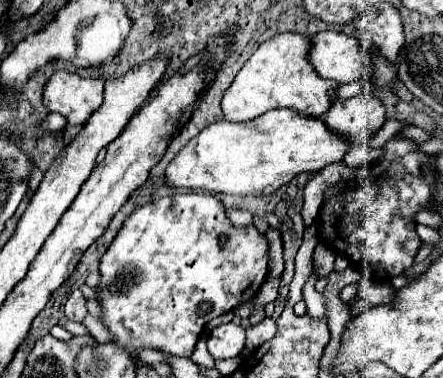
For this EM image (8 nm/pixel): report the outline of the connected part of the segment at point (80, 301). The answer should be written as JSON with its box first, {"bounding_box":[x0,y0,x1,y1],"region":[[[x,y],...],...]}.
{"bounding_box":[65,290,87,322],"region":[[[73,290],[71,296],[67,298],[65,316],[75,322],[81,322],[87,316],[87,298],[81,294],[81,290]]]}

